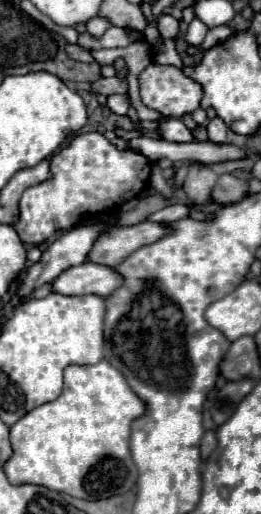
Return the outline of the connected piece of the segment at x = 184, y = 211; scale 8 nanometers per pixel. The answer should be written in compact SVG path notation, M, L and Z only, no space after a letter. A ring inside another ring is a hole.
M167 205L165 209L161 211L155 211L147 217L147 221L155 221L155 223L173 223L173 221L179 221L183 217L189 215L189 207L185 205Z

